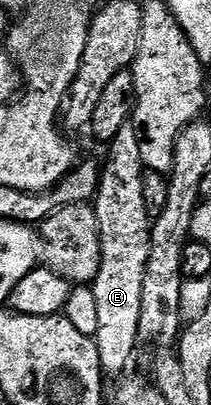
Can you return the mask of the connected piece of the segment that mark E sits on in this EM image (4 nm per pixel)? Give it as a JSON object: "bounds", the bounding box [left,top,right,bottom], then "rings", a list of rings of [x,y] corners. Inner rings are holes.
{"bounds":[91,123,151,377],"rings":[[[132,123],[125,124],[115,138],[108,141],[109,153],[105,164],[100,165],[97,181],[97,195],[92,205],[97,215],[97,232],[101,236],[101,265],[99,274],[93,279],[91,289],[94,292],[96,313],[99,314],[98,332],[95,337],[99,350],[101,371],[106,377],[120,377],[125,367],[133,360],[133,351],[139,345],[139,309],[143,307],[143,274],[147,270],[149,253],[149,229],[151,218],[147,206],[143,203],[143,174],[147,171],[143,154],[139,154],[139,136]]]}

